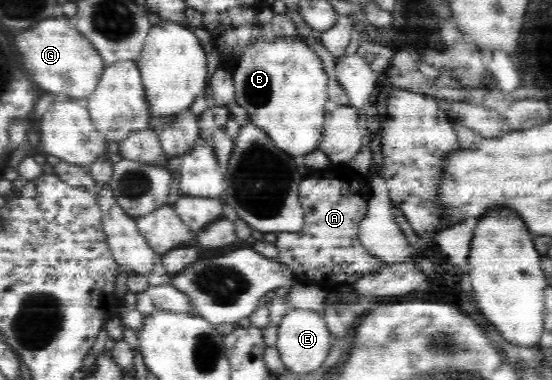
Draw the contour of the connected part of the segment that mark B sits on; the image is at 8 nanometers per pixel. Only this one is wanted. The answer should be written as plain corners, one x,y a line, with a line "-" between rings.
300,36
277,38
256,38
246,49
231,71
234,90
236,90
236,104
246,110
252,124
266,132
274,144
285,153
294,157
304,157
318,149
321,140
325,118
330,104
328,92
329,74
322,66
322,60
314,50
302,42

